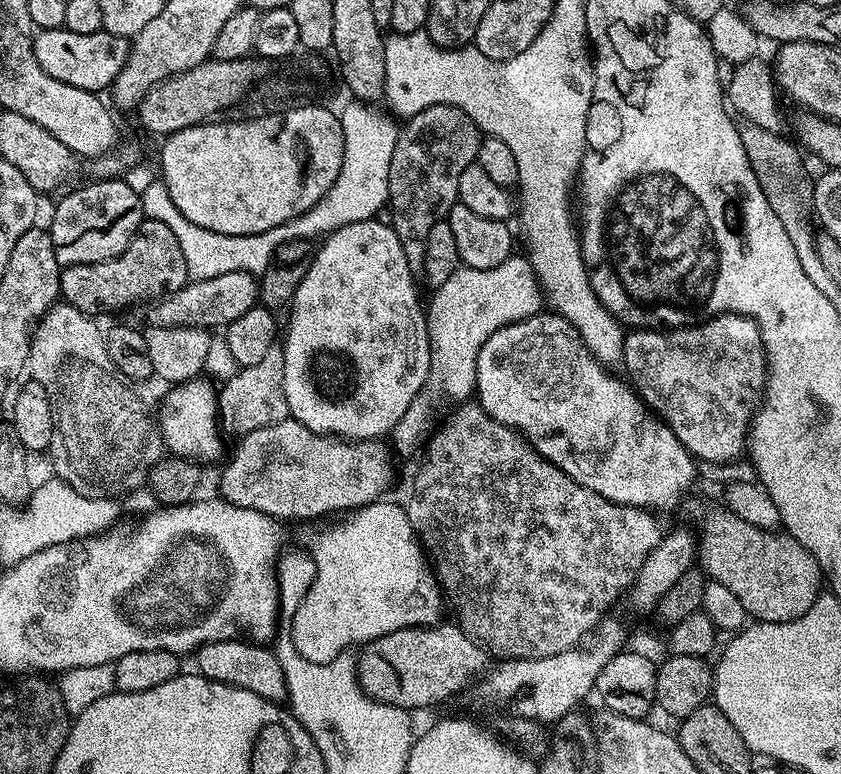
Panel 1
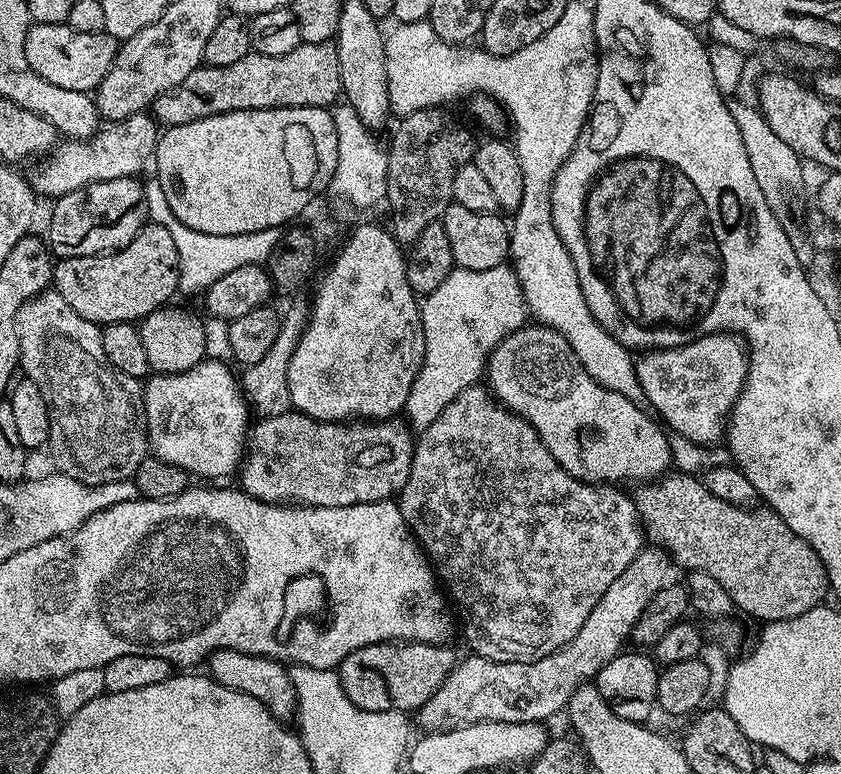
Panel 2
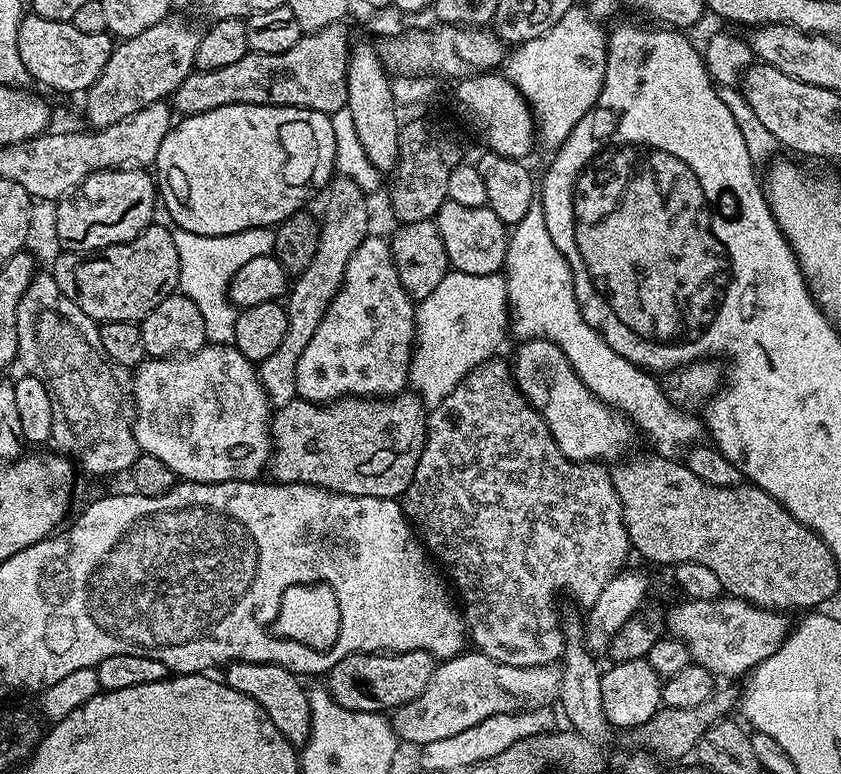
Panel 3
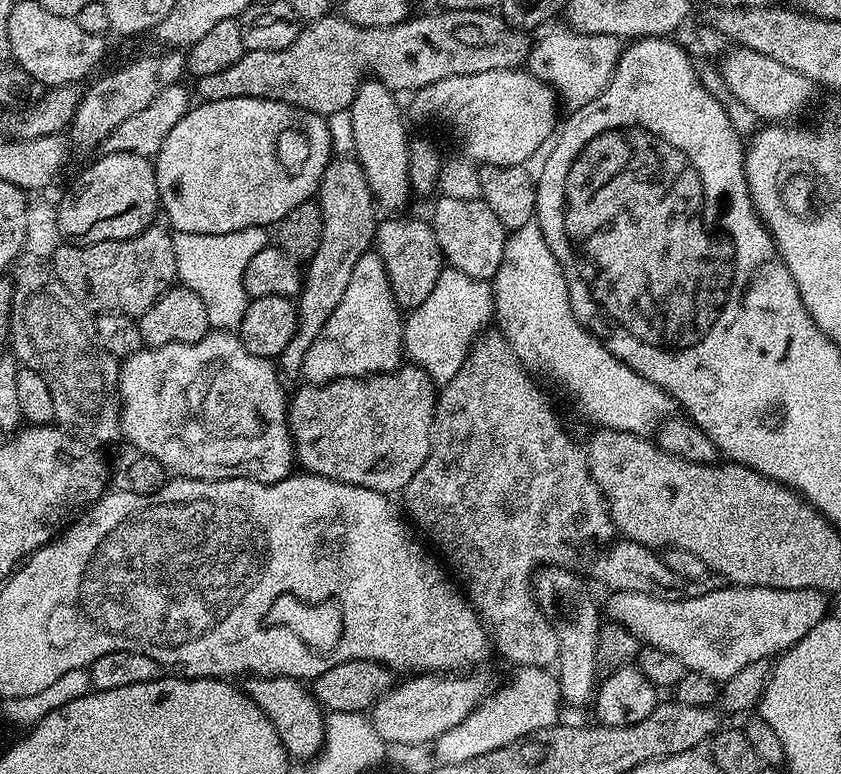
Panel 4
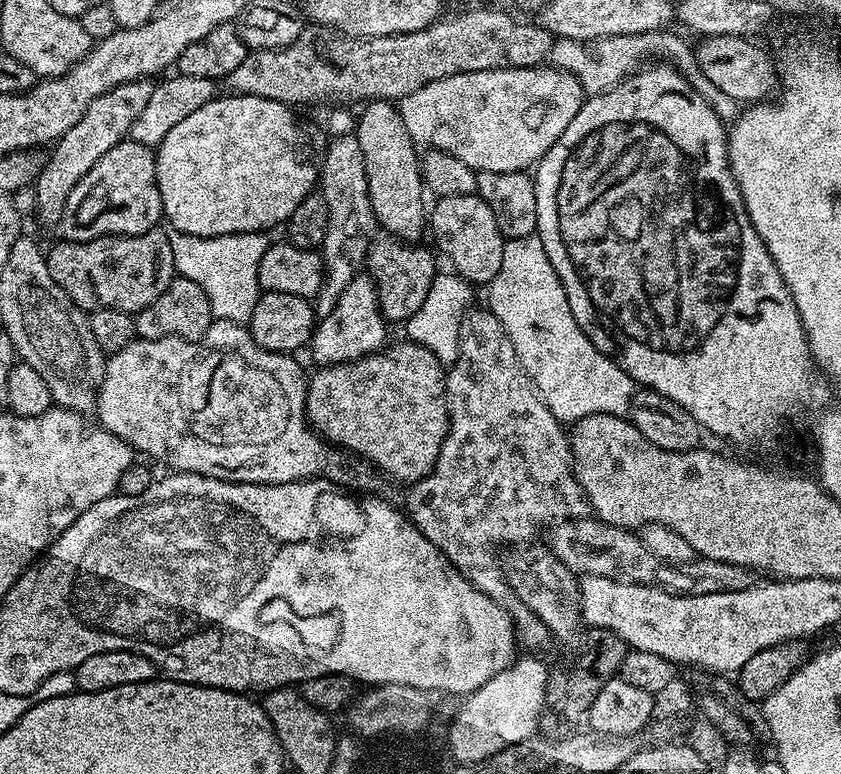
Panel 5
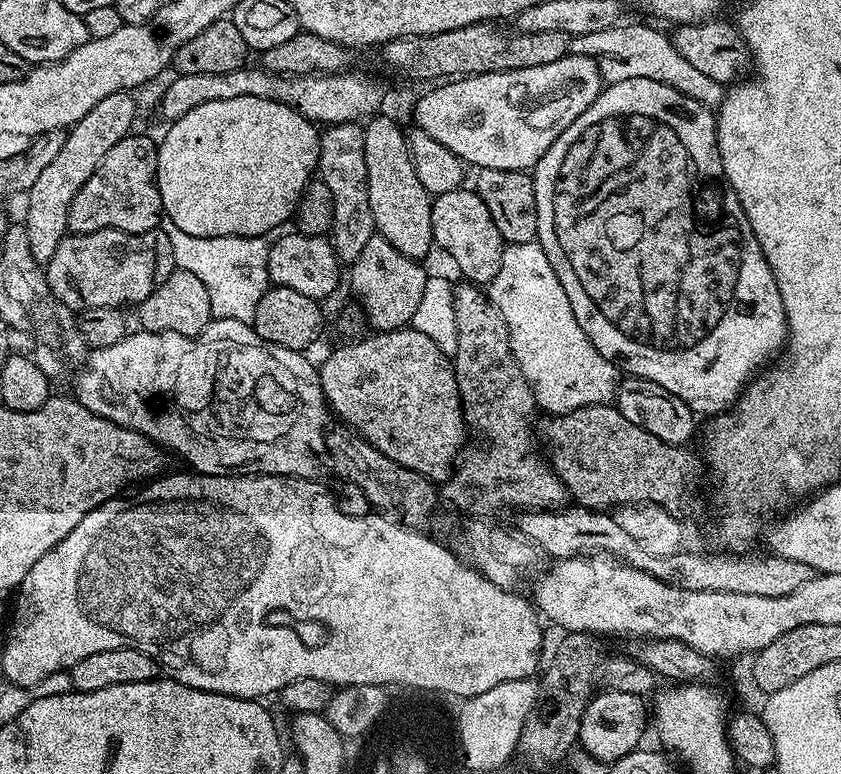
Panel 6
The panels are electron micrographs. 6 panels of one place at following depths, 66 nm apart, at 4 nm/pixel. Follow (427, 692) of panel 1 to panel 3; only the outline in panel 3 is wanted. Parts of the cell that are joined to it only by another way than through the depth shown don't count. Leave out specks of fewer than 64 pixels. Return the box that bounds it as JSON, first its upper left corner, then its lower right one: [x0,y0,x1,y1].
[326,652,437,713]

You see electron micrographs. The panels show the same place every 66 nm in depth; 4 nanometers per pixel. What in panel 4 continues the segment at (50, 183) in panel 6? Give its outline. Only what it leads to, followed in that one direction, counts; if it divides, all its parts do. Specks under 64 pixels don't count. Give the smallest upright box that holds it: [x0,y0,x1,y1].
[70,50,186,149]

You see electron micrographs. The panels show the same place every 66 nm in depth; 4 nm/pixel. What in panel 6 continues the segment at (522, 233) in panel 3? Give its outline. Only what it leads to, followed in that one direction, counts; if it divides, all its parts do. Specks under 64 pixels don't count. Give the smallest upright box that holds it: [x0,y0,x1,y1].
[486,240,618,416]

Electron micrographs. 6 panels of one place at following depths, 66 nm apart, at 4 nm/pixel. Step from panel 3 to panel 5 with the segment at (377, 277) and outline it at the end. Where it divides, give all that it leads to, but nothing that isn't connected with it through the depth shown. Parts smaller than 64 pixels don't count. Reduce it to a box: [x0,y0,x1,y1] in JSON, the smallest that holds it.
[310,274,389,366]

